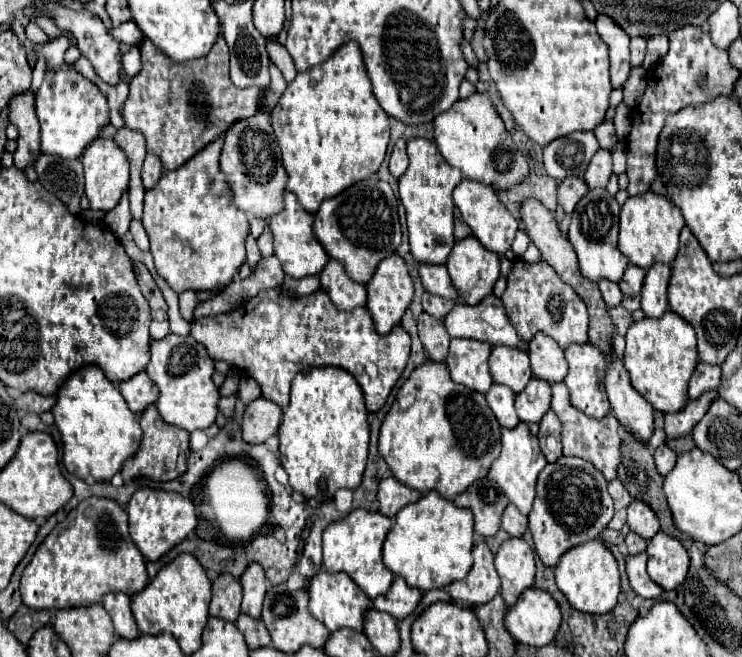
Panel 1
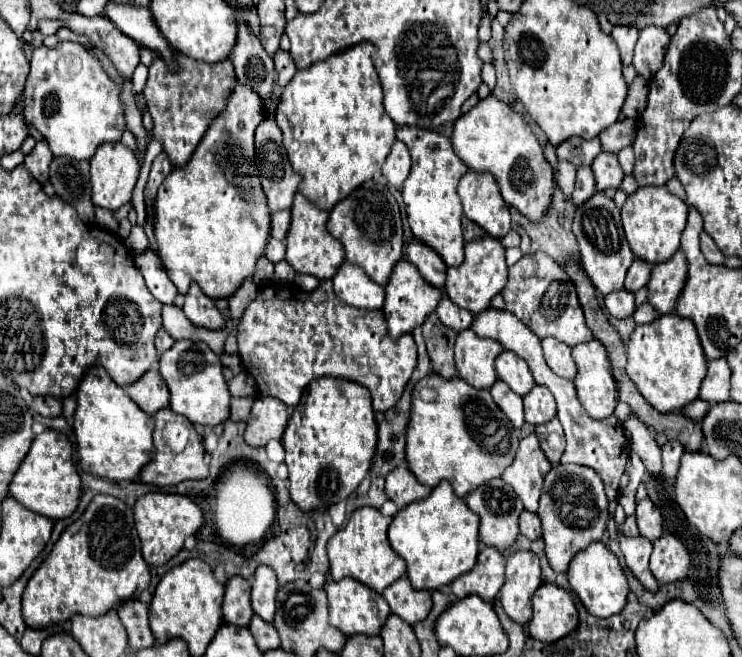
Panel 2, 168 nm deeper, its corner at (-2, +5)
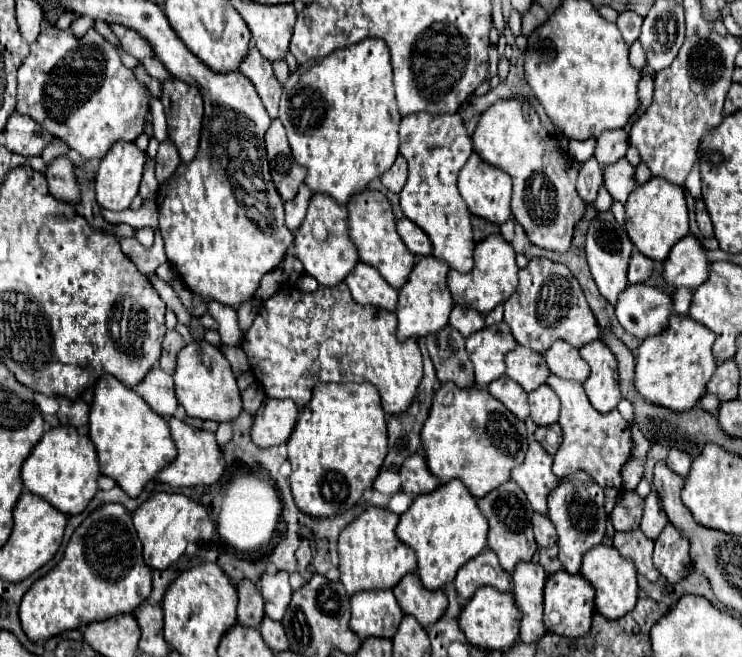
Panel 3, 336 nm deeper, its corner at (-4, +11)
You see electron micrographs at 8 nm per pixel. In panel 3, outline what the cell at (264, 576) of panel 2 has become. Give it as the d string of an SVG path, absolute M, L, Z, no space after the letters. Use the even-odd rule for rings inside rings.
M286 571L264 573L260 579L260 591L266 601L266 615L274 621L282 621L292 599L290 575Z

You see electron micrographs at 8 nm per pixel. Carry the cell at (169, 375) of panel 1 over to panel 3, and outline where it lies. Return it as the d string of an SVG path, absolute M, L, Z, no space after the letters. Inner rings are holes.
M206 341L190 343L178 353L178 365L174 371L176 395L180 405L186 409L190 417L198 419L212 419L212 421L232 421L242 411L240 389L236 385L236 377L230 369L230 363L220 353L220 349L212 347Z

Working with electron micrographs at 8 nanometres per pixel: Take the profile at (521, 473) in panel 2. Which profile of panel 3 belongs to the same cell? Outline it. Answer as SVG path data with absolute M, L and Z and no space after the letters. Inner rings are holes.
M536 441L530 443L524 463L512 469L512 481L520 485L536 513L548 513L546 499L558 487L558 477L552 473L552 455L544 453Z

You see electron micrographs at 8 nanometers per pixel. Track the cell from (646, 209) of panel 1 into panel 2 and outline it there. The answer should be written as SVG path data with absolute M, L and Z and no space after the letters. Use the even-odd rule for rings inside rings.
M642 187L628 195L622 207L622 225L634 255L652 265L668 261L680 249L680 235L686 225L688 205L666 191L666 187Z

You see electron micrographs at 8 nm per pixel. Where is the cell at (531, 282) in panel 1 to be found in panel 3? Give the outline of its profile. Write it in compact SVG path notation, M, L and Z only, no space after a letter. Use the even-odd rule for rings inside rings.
M532 259L526 269L520 269L516 293L504 303L504 321L510 325L518 345L544 353L558 339L580 349L600 339L596 317L580 289L580 283L566 265L548 259Z

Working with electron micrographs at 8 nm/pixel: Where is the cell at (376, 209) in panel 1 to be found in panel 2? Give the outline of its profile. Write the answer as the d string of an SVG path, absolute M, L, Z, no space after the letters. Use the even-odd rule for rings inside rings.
M374 181L362 183L330 211L328 231L344 245L348 263L362 267L374 283L386 285L386 279L390 277L394 263L402 259L404 247L400 209L388 187L380 187Z

